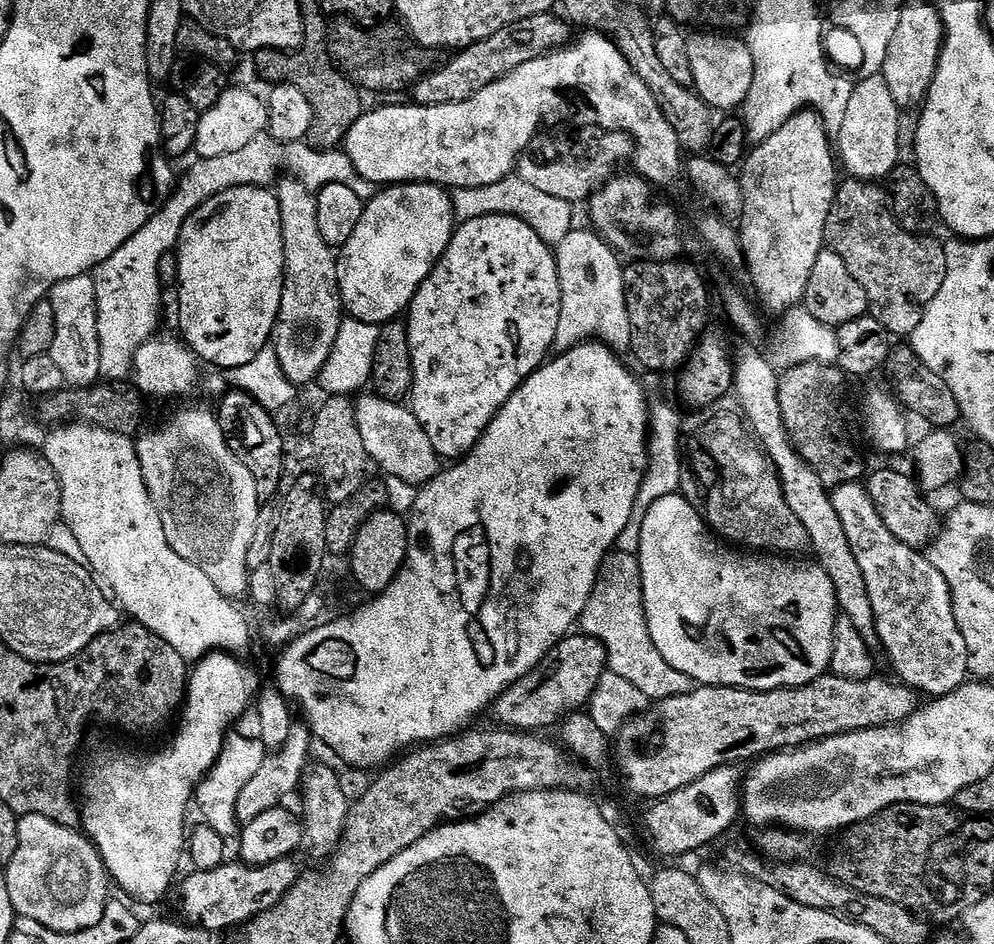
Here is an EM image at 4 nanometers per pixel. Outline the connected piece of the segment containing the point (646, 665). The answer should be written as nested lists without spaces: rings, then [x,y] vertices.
[[[619,550],[609,552],[598,570],[596,585],[586,602],[586,610],[580,615],[578,628],[583,635],[602,642],[608,652],[608,668],[611,672],[638,686],[638,690],[642,690],[649,701],[674,698],[692,691],[694,681],[682,674],[682,670],[674,670],[674,666],[670,666],[670,662],[658,654],[658,646],[654,646],[650,638],[639,555]]]

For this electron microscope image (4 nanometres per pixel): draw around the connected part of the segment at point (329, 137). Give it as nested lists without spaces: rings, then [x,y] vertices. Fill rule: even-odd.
[[[309,19],[304,25],[304,42],[295,50],[265,50],[255,53],[256,72],[268,86],[289,84],[298,86],[306,94],[314,109],[314,122],[310,126],[307,143],[317,150],[336,150],[348,137],[350,126],[364,115],[366,105],[361,89],[357,88],[332,61],[328,52],[328,24]]]

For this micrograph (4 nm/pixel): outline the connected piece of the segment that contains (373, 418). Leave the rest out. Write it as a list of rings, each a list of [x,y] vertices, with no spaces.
[[[375,394],[361,395],[355,406],[362,446],[366,446],[369,461],[375,467],[377,464],[385,477],[402,478],[402,482],[423,486],[441,471],[441,457],[437,456],[434,446],[430,446],[430,438],[426,438],[426,430],[422,430],[411,407],[395,400],[384,400]]]

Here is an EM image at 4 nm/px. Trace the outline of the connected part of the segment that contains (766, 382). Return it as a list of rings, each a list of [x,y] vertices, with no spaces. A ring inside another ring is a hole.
[[[744,348],[740,352],[740,357],[738,355],[735,357],[735,399],[753,435],[764,447],[765,454],[776,468],[776,473],[780,475],[780,485],[784,491],[786,506],[790,506],[790,510],[794,510],[794,515],[798,517],[798,522],[806,526],[811,551],[816,551],[815,563],[819,564],[822,570],[826,570],[830,582],[834,582],[834,594],[839,611],[846,618],[850,618],[850,622],[854,622],[858,634],[862,634],[868,648],[879,649],[881,645],[878,630],[875,628],[874,607],[871,606],[862,569],[854,558],[849,539],[846,538],[845,527],[842,526],[842,521],[834,510],[830,489],[798,454],[786,426],[783,425],[782,411],[779,406],[779,380],[777,370],[773,368],[763,351],[760,353],[752,348]]]

